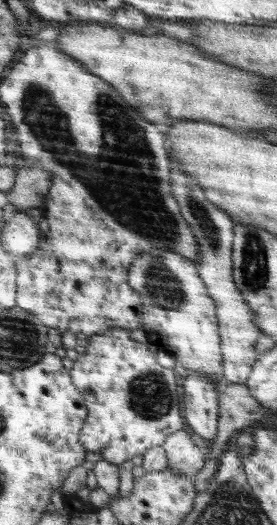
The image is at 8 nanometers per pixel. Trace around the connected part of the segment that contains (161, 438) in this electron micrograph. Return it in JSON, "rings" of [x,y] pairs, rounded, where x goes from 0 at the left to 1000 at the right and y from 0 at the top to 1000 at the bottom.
{"rings":[[[408,625],[379,634],[318,638],[318,655],[292,667],[264,699],[264,728],[307,743],[303,766],[321,766],[321,804],[303,804],[307,827],[289,840],[321,861],[357,861],[408,884],[458,886],[458,876],[523,865],[556,850],[585,850],[614,827],[661,815],[653,773],[646,773],[646,739],[625,703],[567,693],[560,674],[516,655],[466,644],[458,627]]]}

